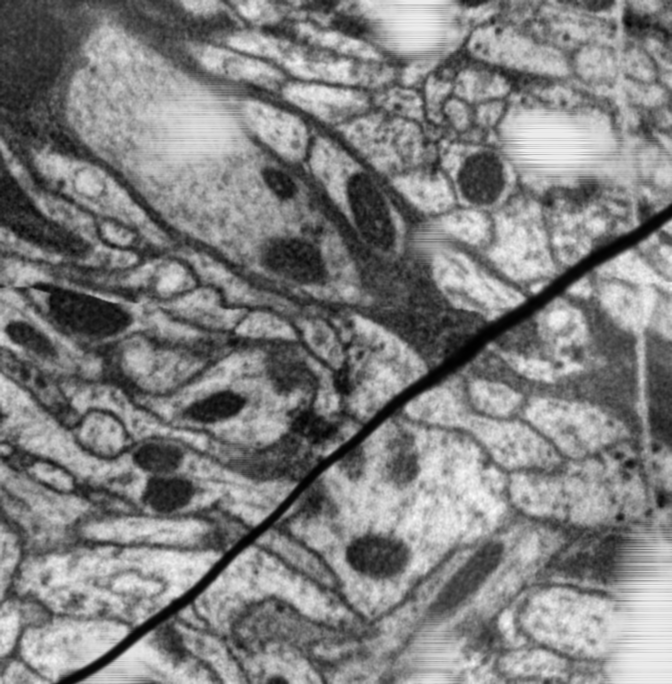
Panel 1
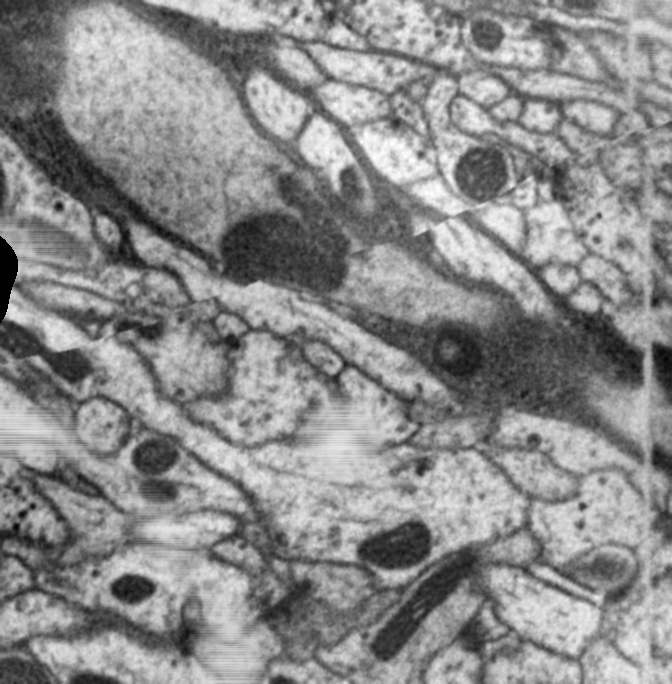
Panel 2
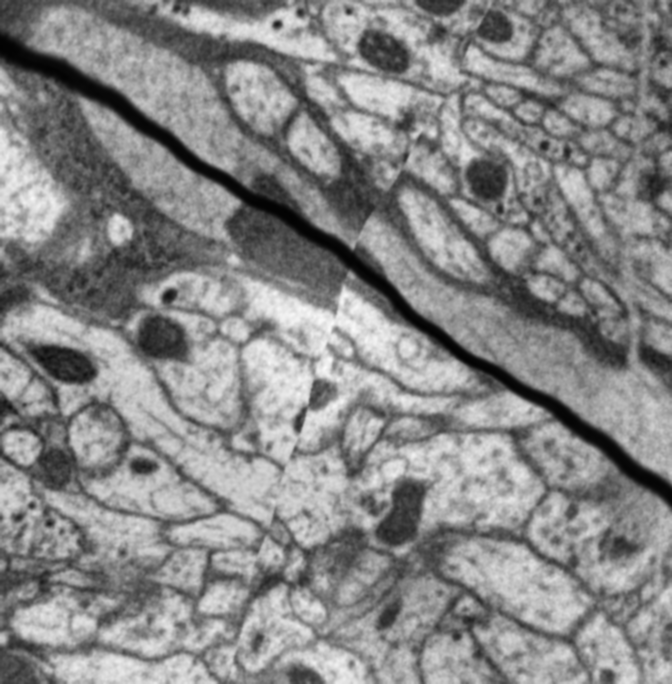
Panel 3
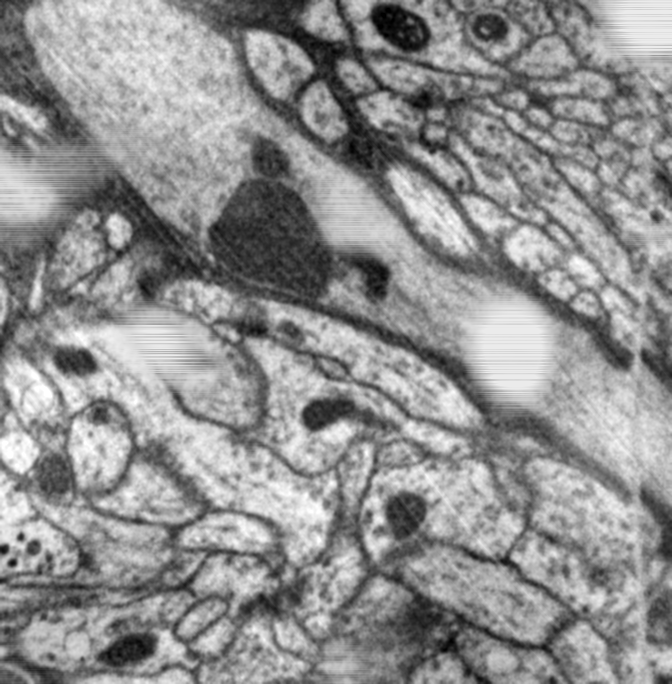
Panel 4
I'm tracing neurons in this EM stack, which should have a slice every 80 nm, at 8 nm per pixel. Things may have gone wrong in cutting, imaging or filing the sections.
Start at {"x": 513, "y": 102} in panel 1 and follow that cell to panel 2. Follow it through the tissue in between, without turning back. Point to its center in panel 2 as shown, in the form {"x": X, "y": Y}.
{"x": 538, "y": 115}

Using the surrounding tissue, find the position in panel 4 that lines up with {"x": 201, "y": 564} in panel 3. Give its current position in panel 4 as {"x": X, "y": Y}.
{"x": 193, "y": 570}

